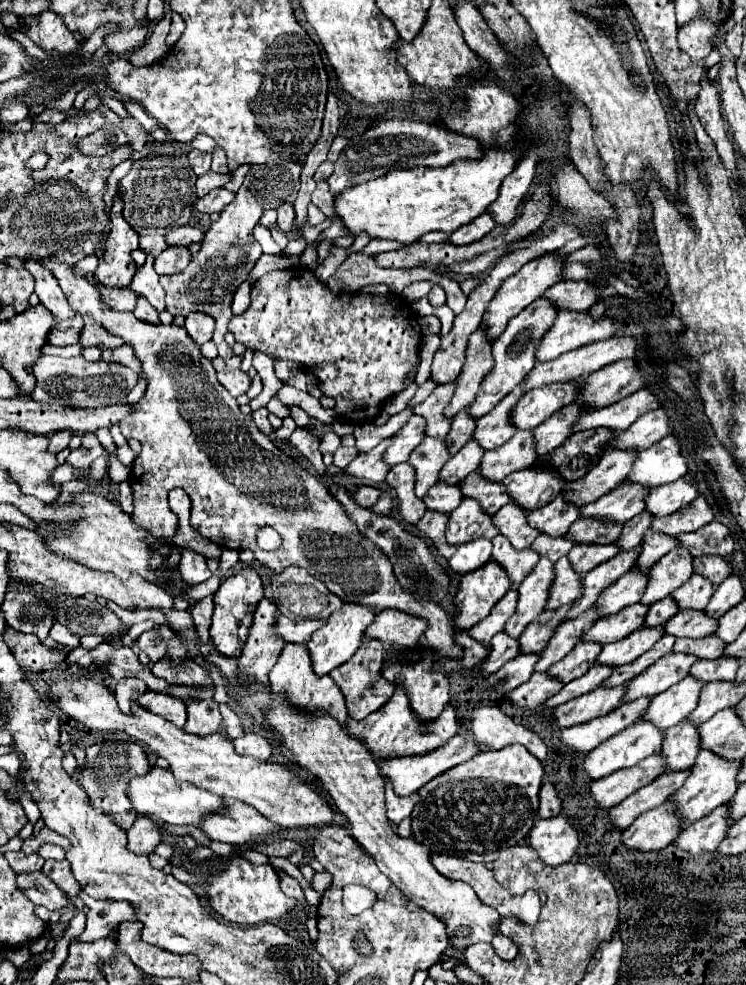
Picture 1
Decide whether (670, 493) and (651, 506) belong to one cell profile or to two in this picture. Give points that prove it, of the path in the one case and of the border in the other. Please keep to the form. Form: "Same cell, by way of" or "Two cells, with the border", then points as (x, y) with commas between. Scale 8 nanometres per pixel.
Same cell, by way of (660, 498)

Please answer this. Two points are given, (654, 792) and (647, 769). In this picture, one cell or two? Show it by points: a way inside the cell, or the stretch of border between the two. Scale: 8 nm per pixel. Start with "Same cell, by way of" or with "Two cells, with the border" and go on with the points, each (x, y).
Two cells, with the border (609, 811), (614, 806), (618, 806), (630, 794), (647, 786), (663, 773)

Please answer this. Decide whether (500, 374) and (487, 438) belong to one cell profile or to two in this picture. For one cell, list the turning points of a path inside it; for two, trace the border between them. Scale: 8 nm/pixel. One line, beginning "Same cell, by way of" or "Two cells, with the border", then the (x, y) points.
Two cells, with the border (475, 421), (491, 412), (512, 390), (520, 386)

